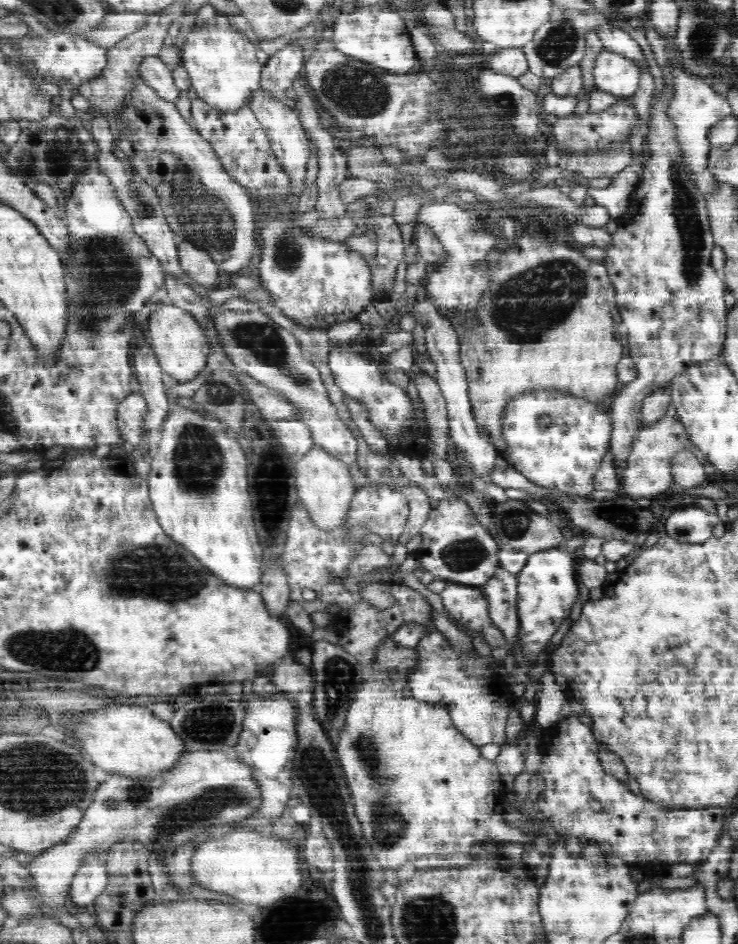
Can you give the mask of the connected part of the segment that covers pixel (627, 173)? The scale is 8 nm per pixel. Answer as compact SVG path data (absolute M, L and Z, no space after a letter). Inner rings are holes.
M647 142L644 143L643 153L632 159L624 170L610 177L612 183L607 188L589 188L587 197L592 198L595 204L600 204L608 210L612 219L621 217L628 208L628 201L644 174L644 166L650 157Z

